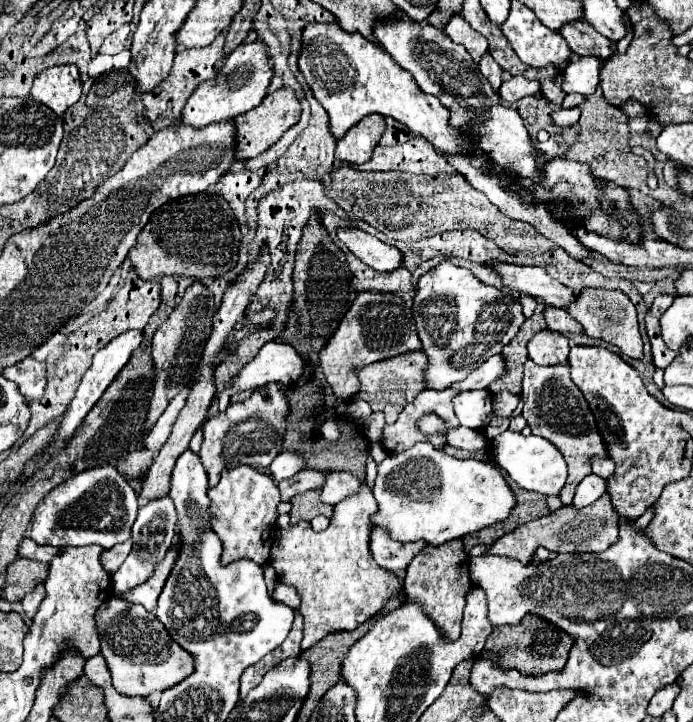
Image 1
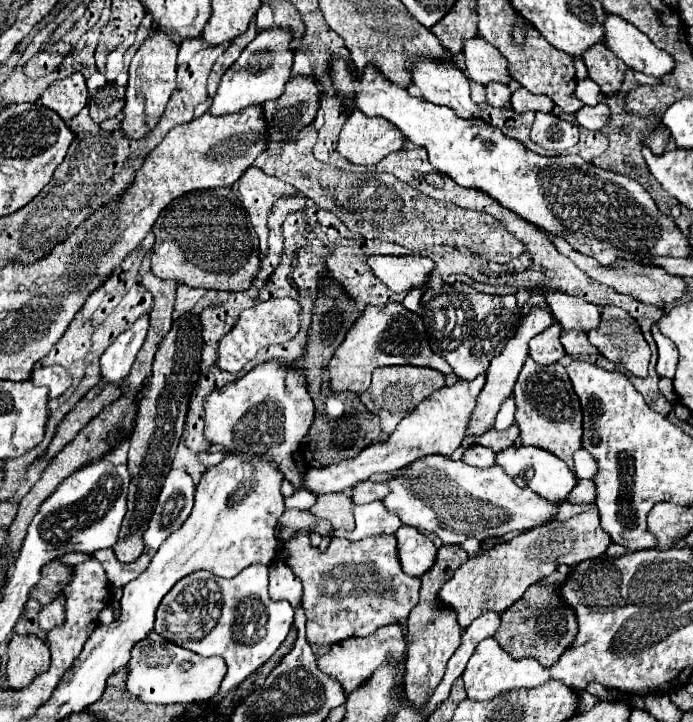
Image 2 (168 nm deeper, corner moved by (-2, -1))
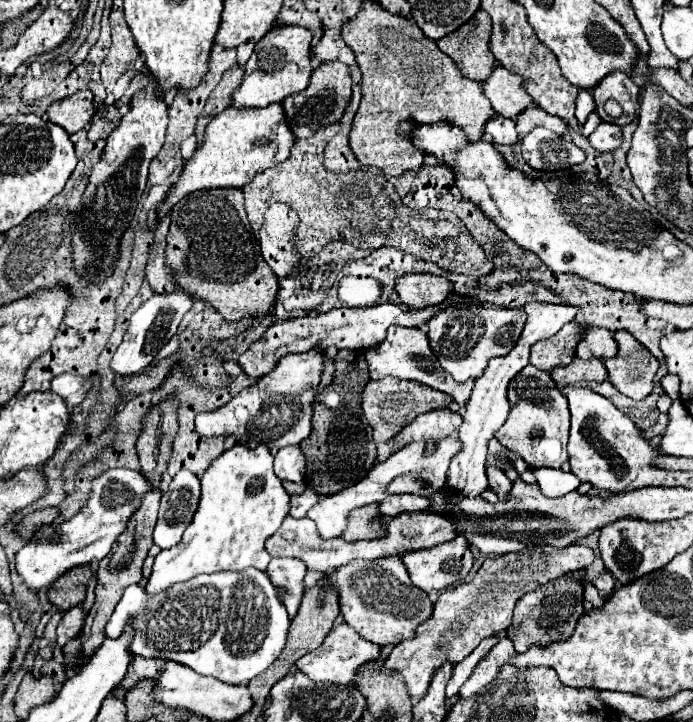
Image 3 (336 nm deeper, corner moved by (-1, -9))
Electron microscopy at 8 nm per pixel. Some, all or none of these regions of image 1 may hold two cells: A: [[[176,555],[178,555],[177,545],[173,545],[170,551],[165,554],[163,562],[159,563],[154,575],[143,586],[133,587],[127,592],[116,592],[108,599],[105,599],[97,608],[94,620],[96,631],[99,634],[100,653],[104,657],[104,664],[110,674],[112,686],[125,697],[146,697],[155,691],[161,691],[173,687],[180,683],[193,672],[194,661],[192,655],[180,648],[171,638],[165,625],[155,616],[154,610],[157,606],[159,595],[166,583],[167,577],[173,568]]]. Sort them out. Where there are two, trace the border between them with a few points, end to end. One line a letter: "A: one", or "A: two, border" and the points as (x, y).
A: two, border (115, 594), (128, 601), (138, 602), (153, 612)

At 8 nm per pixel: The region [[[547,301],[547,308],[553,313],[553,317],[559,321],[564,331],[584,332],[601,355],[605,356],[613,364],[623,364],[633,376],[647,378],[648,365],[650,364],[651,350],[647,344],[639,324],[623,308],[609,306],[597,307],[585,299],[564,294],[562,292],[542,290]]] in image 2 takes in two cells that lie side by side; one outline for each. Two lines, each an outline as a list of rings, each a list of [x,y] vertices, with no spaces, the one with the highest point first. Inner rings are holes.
[[[542,290],[542,294],[547,301],[547,308],[562,325],[564,331],[588,334],[600,327],[602,307],[562,292]]]
[[[609,306],[602,307],[600,327],[596,331],[586,334],[589,343],[593,344],[601,355],[605,356],[613,364],[623,364],[633,376],[647,378],[648,365],[650,364],[651,350],[647,344],[639,324],[623,308]]]

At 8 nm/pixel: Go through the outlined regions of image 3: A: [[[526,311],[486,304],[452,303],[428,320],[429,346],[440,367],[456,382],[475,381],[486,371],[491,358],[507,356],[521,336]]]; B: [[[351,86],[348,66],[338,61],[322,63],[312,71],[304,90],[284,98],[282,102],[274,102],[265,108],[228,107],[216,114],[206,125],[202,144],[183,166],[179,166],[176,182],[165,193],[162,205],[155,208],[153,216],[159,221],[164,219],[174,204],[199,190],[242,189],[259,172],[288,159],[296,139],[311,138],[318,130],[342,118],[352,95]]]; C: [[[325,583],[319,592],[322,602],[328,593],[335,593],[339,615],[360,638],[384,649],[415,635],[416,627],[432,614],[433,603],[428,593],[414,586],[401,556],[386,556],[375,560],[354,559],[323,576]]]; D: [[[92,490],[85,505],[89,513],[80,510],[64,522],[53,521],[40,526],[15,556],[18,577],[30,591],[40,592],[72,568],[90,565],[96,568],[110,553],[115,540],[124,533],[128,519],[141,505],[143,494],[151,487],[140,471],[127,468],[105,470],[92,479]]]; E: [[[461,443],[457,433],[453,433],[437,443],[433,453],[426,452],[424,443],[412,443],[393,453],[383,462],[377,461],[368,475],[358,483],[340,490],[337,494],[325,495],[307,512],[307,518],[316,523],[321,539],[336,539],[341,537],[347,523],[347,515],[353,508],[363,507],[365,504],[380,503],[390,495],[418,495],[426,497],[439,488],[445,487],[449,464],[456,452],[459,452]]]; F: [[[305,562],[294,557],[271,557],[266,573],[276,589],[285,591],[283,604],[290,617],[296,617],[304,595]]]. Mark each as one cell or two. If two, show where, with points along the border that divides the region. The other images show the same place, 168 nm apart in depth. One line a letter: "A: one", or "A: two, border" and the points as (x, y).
A: one
B: two, border (281, 102), (284, 121), (296, 138)
C: one
D: one
E: one
F: one

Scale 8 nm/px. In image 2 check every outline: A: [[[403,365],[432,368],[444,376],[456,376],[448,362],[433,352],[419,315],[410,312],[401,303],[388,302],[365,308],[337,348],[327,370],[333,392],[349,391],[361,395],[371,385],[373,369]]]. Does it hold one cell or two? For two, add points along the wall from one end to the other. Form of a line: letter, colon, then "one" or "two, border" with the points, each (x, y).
A: one

